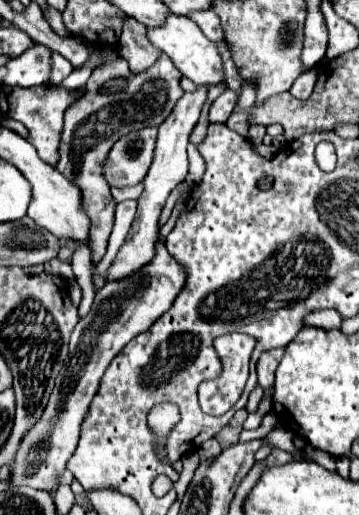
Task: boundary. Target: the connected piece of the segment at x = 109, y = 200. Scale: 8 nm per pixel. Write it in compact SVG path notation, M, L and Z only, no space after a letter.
M161 55L155 65L141 73L131 73L127 61L119 57L97 67L87 81L87 93L65 111L65 127L59 147L61 159L57 163L57 169L73 183L79 183L79 189L83 191L83 203L87 203L87 215L91 215L91 249L95 265L101 261L107 249L115 219L115 203L121 203L125 199L137 201L144 189L141 182L135 187L111 187L109 193L109 183L103 181L103 159L107 157L109 147L113 147L119 137L137 129L145 129L151 123L159 125L163 119L169 117L175 103L183 95L183 89L179 85L181 77L183 75L167 55Z

